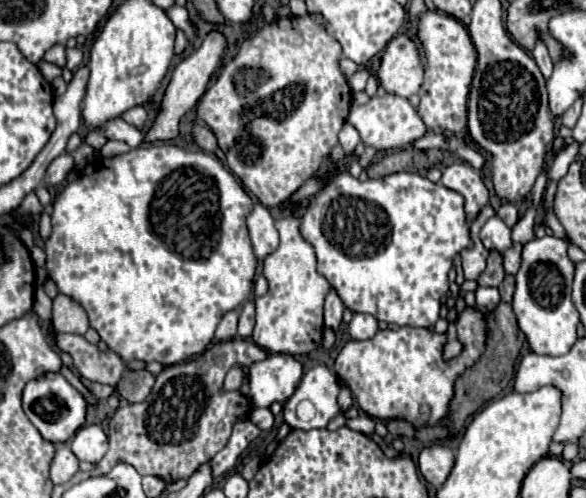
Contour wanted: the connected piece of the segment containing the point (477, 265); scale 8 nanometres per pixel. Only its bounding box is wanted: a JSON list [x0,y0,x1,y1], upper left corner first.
[461,205,496,280]

